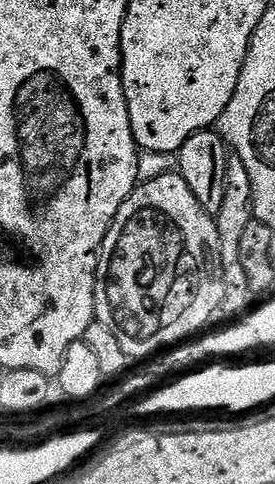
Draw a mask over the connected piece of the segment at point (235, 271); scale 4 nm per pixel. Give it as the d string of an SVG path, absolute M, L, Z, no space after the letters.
M235 155L229 158L227 191L223 191L223 207L219 207L215 220L217 222L215 248L221 258L221 281L225 285L225 294L221 300L219 313L222 318L225 316L237 319L250 308L249 300L251 300L247 275L243 272L243 263L239 263L239 242L241 242L244 229L247 228L247 223L251 223L255 218L253 216L251 175L247 175L247 167L243 167L243 163Z

